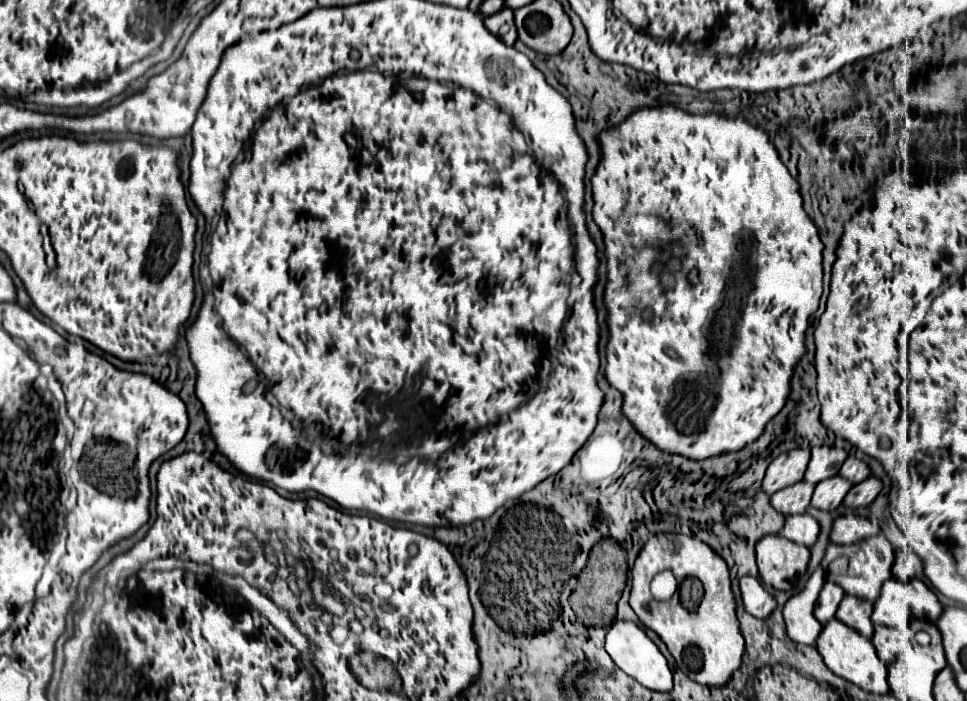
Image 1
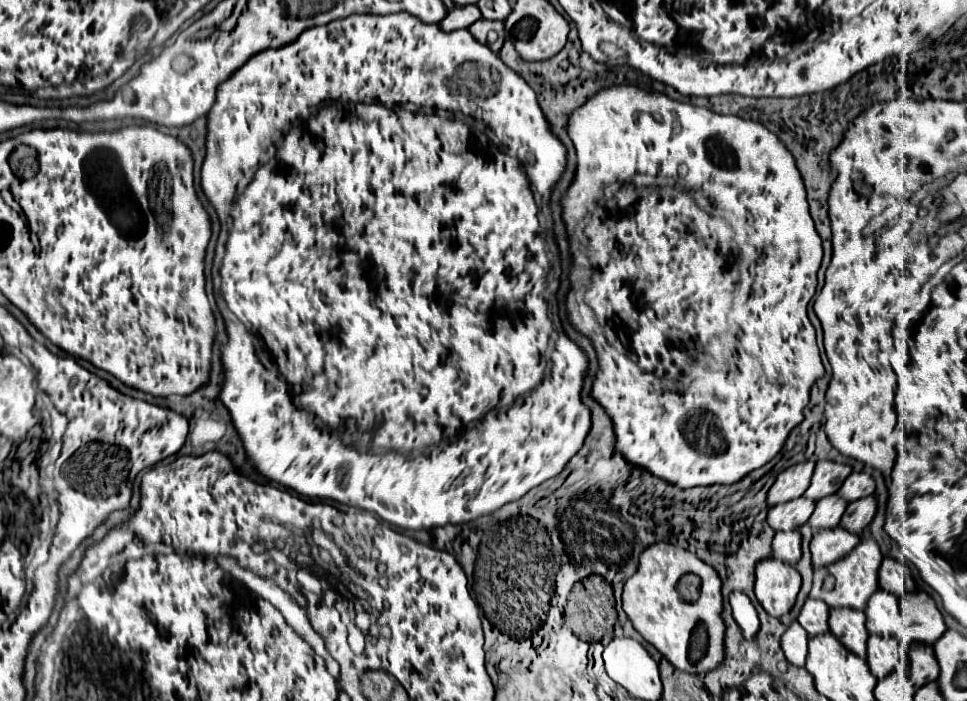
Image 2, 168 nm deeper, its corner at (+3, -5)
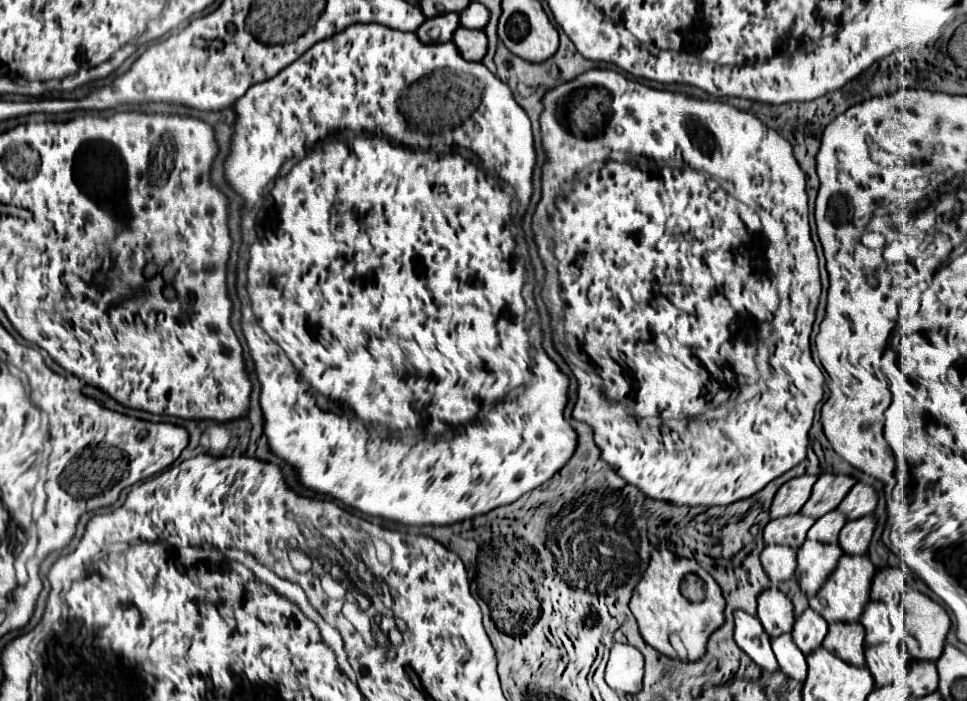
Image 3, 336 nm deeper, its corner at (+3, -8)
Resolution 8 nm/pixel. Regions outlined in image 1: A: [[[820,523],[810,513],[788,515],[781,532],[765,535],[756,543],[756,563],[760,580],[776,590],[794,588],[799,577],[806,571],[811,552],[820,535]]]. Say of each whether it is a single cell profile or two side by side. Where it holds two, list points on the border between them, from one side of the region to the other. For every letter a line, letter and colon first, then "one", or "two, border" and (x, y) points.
A: two, border (779, 533), (794, 541), (809, 548)

